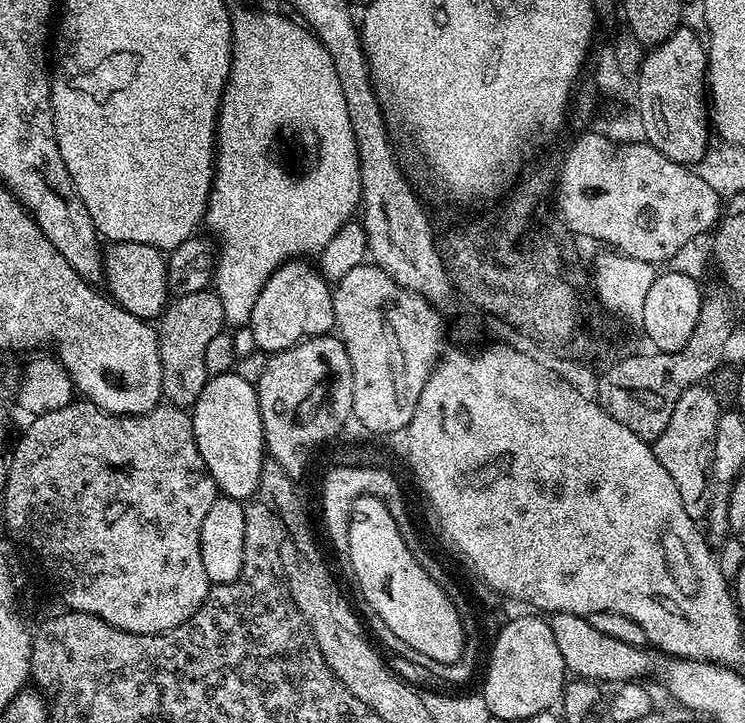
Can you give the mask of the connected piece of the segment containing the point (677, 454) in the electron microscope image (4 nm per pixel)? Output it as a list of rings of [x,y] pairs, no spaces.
[[[703,383],[688,388],[679,398],[676,409],[670,416],[669,425],[654,441],[654,451],[658,462],[666,466],[666,474],[674,478],[678,486],[678,498],[682,498],[682,506],[690,518],[699,521],[707,517],[710,498],[712,497],[712,459],[714,458],[714,430],[722,411],[722,405],[716,401],[716,396]]]

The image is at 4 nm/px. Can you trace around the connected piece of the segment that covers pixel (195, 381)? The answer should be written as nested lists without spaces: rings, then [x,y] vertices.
[[[204,289],[192,294],[175,297],[165,308],[158,324],[159,356],[162,358],[163,399],[178,408],[189,409],[196,404],[205,388],[209,375],[206,370],[206,347],[210,339],[216,337],[225,327],[221,300],[215,291]]]

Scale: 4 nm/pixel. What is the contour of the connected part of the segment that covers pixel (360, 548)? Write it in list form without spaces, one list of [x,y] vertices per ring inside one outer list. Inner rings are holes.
[[[363,496],[352,504],[348,522],[348,564],[356,575],[356,584],[372,612],[405,644],[420,656],[433,660],[436,666],[452,664],[464,653],[464,622],[451,596],[440,589],[440,583],[410,554],[402,539],[398,522],[378,498]]]

